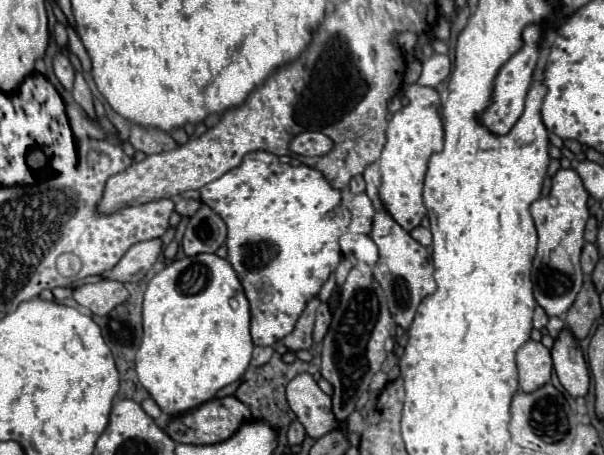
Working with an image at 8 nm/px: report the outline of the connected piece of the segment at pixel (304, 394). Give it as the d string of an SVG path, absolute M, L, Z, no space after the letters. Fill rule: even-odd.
M299 373L289 381L287 401L309 437L319 439L337 427L331 413L331 397L319 389L309 373Z

